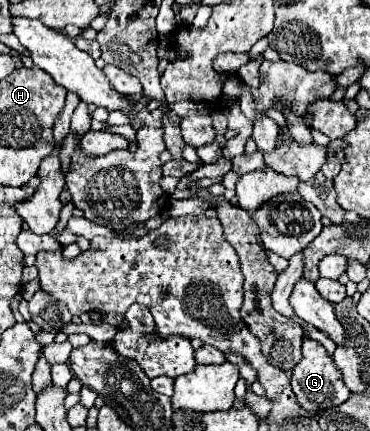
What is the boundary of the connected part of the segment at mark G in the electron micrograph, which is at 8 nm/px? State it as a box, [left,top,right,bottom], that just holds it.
[292,338,350,410]

